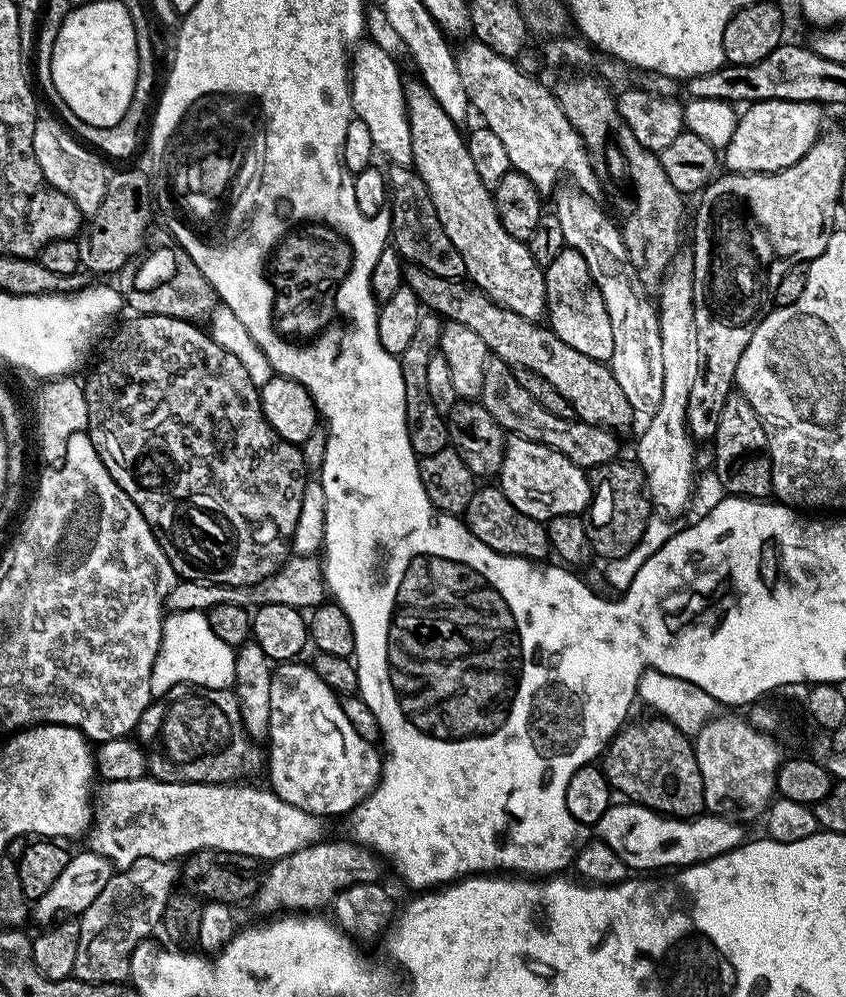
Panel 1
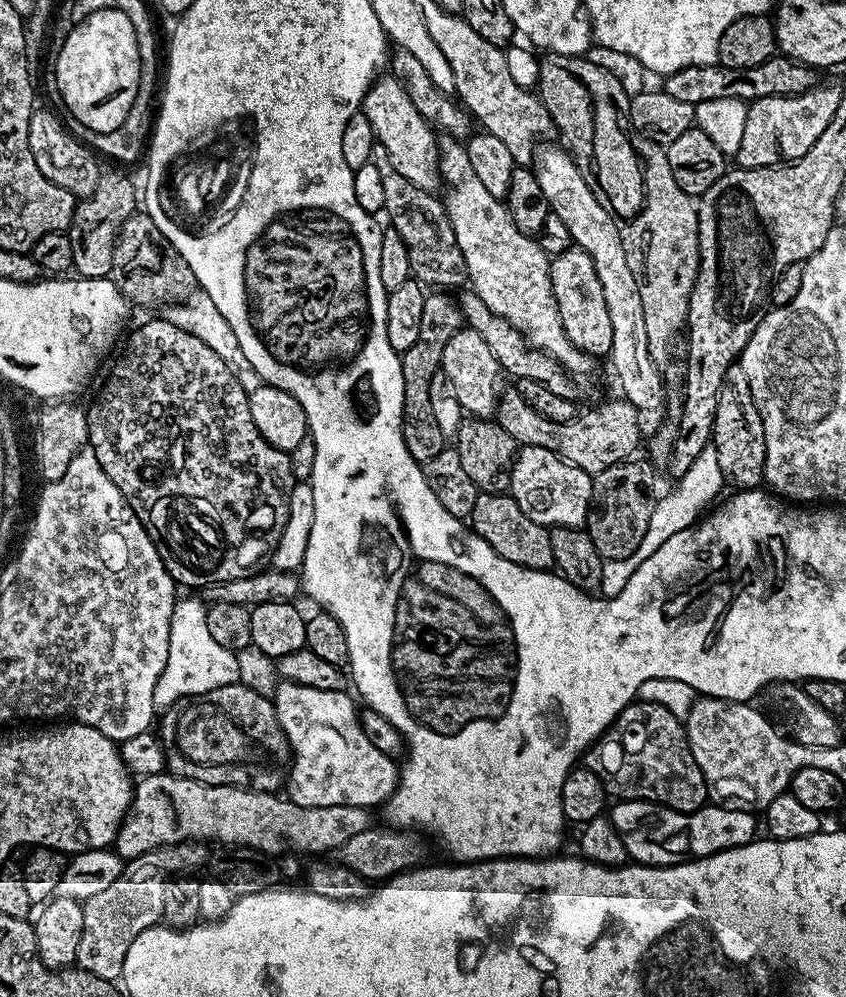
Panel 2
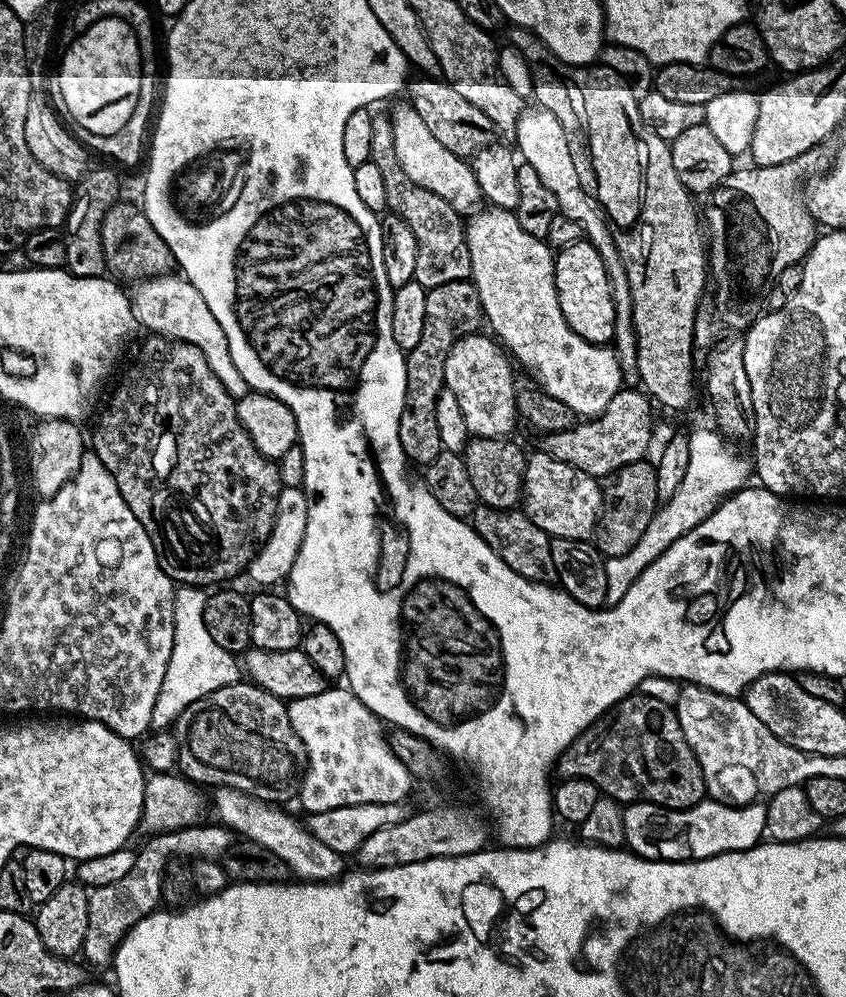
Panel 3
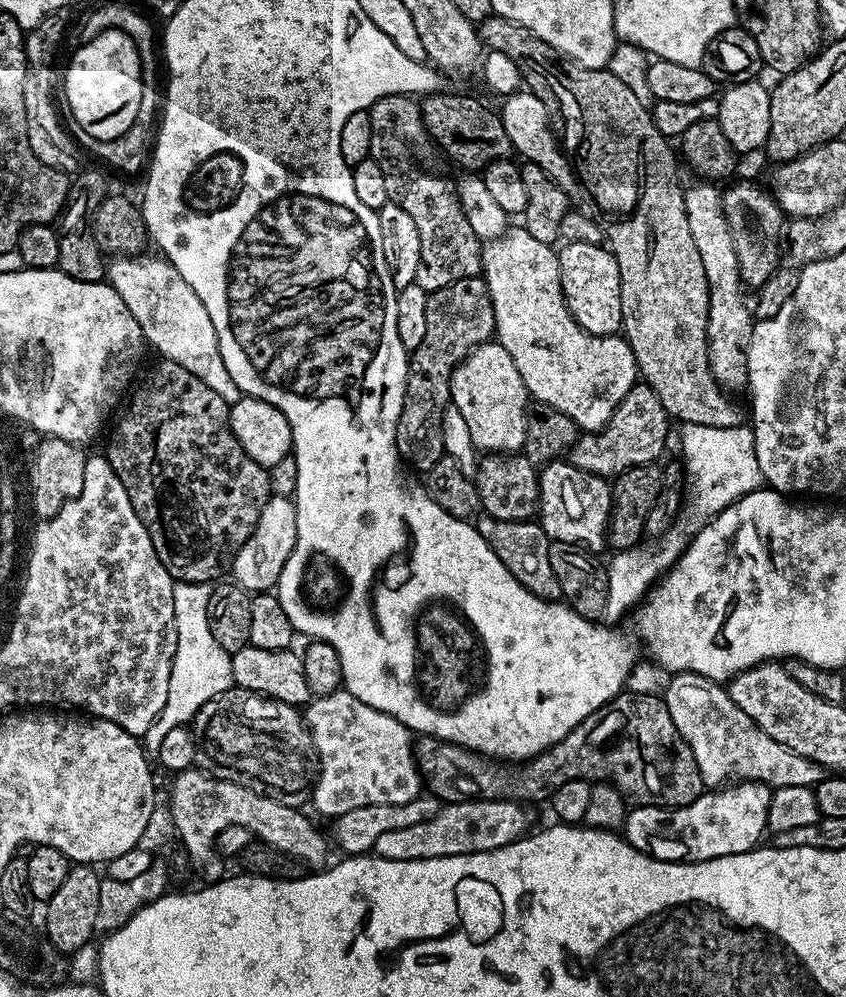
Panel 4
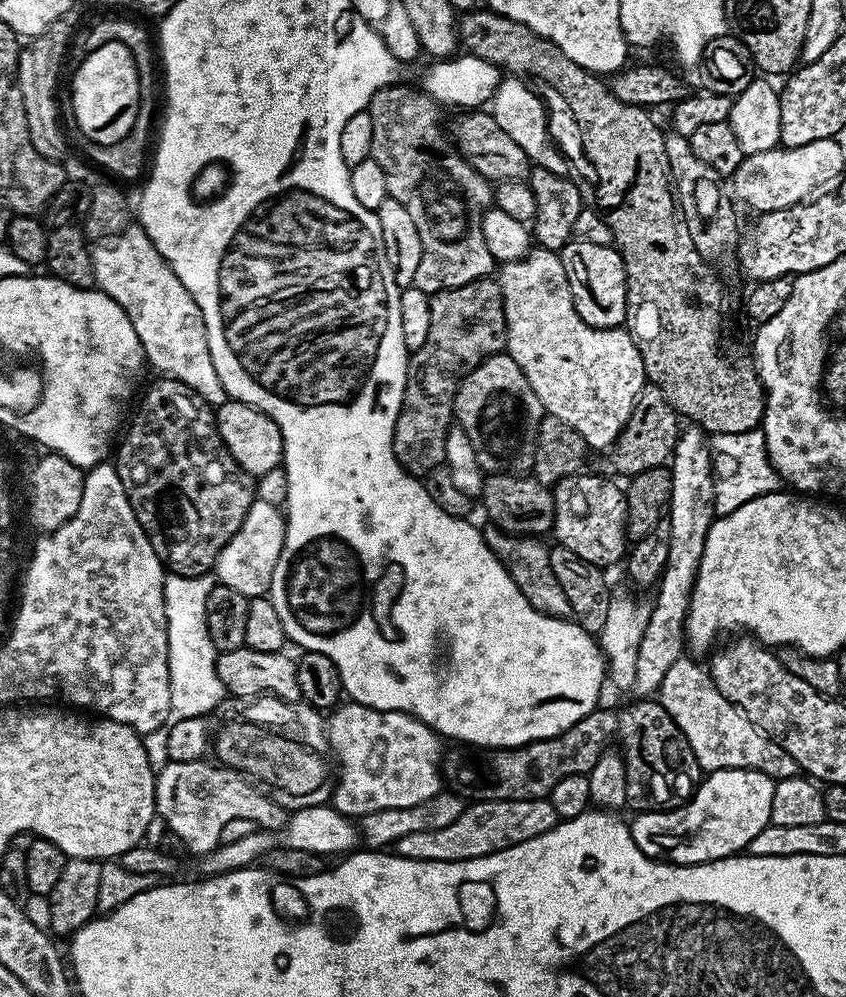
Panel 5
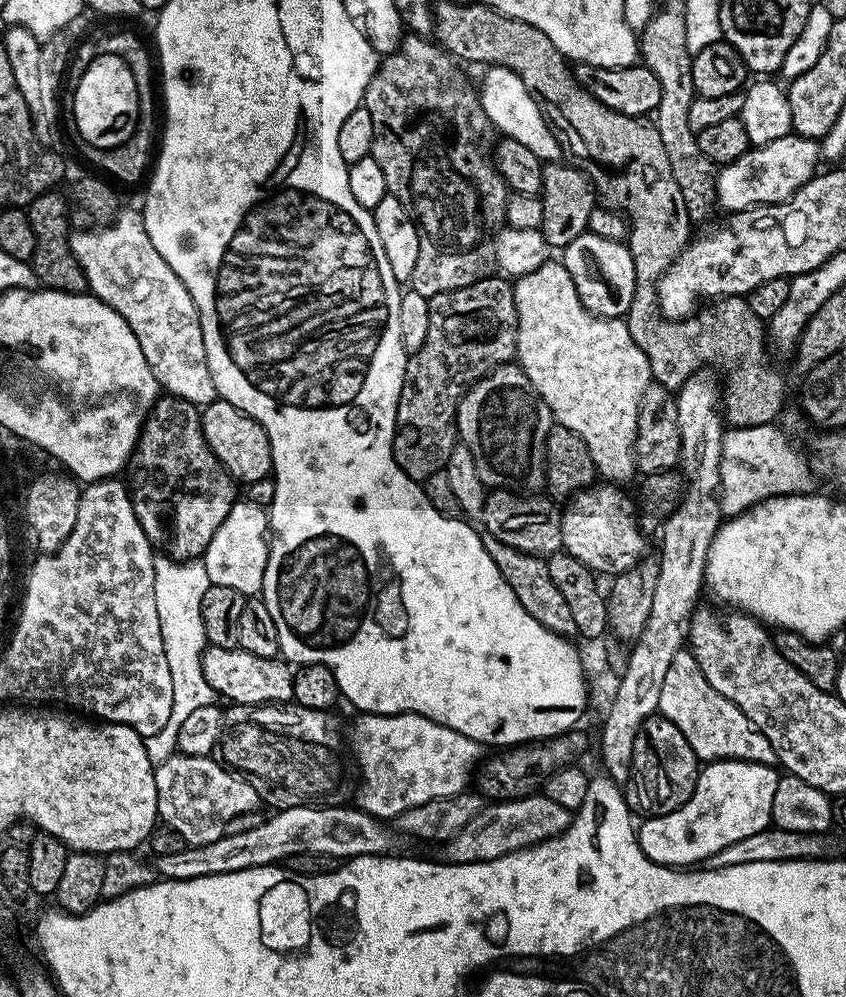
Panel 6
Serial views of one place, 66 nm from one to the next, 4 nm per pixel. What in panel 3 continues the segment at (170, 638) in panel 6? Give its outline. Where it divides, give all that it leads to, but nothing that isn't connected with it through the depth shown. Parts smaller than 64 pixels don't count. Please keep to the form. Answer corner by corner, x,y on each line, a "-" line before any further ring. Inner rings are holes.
182,586
176,591
174,649
167,664
162,689
158,692
157,701
154,702
154,711
151,714
153,731
169,729
186,706
201,700
214,690
221,689
222,686
237,683
241,677
242,668
237,657
218,646
218,642
214,642
206,631
204,608
207,597
207,593
196,586

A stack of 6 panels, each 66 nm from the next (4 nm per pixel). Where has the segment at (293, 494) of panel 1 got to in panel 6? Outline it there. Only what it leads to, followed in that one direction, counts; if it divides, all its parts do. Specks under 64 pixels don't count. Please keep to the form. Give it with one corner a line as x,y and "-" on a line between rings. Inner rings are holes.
161,395
145,419
130,461
130,495
134,514
153,549
171,560
195,561
203,557
206,546
210,546
210,538
214,538
214,530
222,526
226,514
230,514
238,499
237,481
218,463
210,450
200,425
200,413
201,409
195,404
177,396

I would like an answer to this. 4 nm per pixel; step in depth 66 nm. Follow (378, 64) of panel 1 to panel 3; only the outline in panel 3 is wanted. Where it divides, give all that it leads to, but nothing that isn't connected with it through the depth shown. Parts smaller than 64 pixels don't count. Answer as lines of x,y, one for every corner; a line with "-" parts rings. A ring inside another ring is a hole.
408,102
398,105
396,113
391,113
390,119
394,130
394,154
397,154
398,164
407,178
415,185
438,194
461,218
473,215
478,208
476,203
481,203
482,197
478,190
478,178
474,178
471,163
446,150
446,147
430,134
417,111

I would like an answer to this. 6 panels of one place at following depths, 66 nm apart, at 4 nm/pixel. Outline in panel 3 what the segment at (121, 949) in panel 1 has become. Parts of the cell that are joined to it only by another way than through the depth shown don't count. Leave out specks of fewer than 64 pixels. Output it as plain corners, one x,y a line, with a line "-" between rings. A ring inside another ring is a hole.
219,822
211,823
153,835
149,839
152,841
136,852
136,865
130,874
118,878
118,882
110,882
106,886
98,886
89,891
90,922
86,922
86,942
82,949
83,963
89,969
104,968
107,964
109,967
113,963
116,947
123,942
134,925
151,912
157,911
161,903
160,878
164,875
168,859
180,856
219,861
231,850
233,844
237,843
238,836
235,832

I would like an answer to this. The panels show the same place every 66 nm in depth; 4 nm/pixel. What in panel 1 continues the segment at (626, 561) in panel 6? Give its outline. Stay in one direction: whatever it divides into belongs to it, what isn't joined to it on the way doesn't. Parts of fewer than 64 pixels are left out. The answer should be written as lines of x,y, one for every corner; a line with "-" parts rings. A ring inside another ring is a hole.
509,435
504,446
502,466
498,473
498,486
522,510
522,514
530,514
530,518
546,522
550,518
558,518
562,514
581,515
592,499
590,476
583,468
579,468
570,458
558,454
550,446
542,442
527,440
521,436

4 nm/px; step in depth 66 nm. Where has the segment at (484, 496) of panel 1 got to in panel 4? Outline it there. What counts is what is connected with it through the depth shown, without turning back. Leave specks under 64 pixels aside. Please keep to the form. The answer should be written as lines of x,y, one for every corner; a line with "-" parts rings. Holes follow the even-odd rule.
481,515
479,519
480,521
476,520
474,524
478,534
482,534
482,538
490,546
490,550
494,550
494,554
498,554
502,566
506,566
506,570
510,570
510,574
514,574
514,578
518,578
522,587
543,600
559,601
561,595
558,578
554,578
554,570
550,567
550,541
539,523
532,520
506,522
485,515

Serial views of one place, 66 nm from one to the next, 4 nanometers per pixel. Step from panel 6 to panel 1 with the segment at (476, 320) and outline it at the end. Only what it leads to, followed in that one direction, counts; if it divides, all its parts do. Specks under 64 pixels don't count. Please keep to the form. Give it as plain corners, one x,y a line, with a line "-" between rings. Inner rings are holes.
427,310
421,311
414,339
406,346
404,353
399,356
402,382
406,386
406,418
412,449
417,457
438,454
438,450
449,447
448,422
445,413
436,409
435,402
430,398
430,386
426,386
426,366
430,366
430,358
440,346
440,335
444,329
441,317

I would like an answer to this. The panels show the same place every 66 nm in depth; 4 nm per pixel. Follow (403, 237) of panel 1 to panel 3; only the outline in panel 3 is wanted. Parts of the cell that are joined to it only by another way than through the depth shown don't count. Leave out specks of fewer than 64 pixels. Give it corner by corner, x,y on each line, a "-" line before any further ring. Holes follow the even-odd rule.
376,114
373,115
372,121
374,122
374,135
370,142
371,160
374,166
378,166
386,185
388,208
395,215
401,216
406,226
410,226
410,230
414,230
414,242
418,242
418,259
414,266
412,279
417,280
425,290
434,286
442,286
446,282
469,279
472,275
472,263
466,242
465,221
438,194
426,194
426,189
422,190
422,194
416,190
408,190
408,183
411,180
402,172
397,154
394,154
394,130
391,119
387,115

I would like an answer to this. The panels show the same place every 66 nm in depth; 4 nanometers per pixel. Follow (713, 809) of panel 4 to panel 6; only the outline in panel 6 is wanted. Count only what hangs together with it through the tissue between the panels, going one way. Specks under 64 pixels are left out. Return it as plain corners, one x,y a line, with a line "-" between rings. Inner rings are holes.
713,760
705,763
696,780
696,793
681,808
649,815
645,819
649,820
644,825
639,825
640,848
655,864
694,866
698,860
706,862
709,857
718,854
718,850
726,850
726,846
742,842
742,838
750,838
750,834
758,834
772,824
774,790
778,790
780,777
781,773
771,764
755,764
745,760

